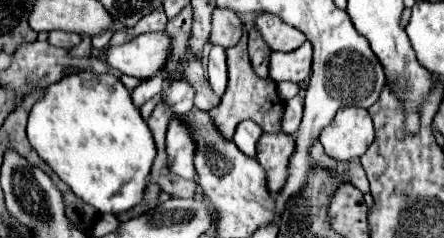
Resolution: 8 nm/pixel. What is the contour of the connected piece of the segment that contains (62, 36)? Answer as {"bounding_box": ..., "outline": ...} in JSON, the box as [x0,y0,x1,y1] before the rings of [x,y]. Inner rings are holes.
{"bounding_box":[47,30,81,50],"outline":[[[57,30],[57,32],[49,32],[49,40],[47,40],[47,42],[53,44],[53,46],[71,50],[73,46],[77,46],[77,44],[81,42],[81,38],[79,38],[79,34],[75,34],[75,32],[63,32],[63,30]]]}

